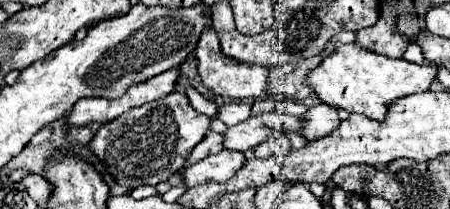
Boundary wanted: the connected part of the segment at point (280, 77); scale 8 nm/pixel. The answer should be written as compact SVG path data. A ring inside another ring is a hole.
M331 39L327 43L327 49L317 55L317 57L309 57L309 59L299 59L299 61L291 61L291 63L283 63L279 67L271 69L271 87L267 87L267 91L279 99L293 99L293 101L301 101L307 99L313 89L307 87L303 83L303 79L307 77L307 73L325 57L329 55L329 51L333 49L333 41Z

